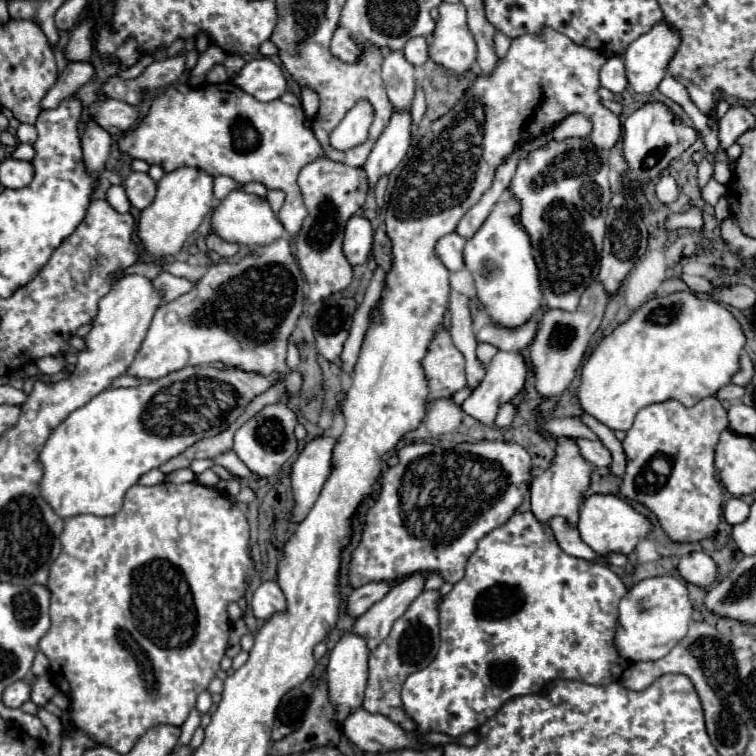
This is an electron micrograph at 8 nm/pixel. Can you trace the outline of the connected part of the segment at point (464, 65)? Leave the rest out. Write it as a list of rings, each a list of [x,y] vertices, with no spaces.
[[[440,3],[438,7],[440,17],[436,21],[436,29],[432,37],[428,39],[428,57],[436,65],[448,69],[456,77],[466,77],[466,73],[472,69],[476,63],[476,41],[468,29],[468,17],[466,17],[466,7],[462,3]]]

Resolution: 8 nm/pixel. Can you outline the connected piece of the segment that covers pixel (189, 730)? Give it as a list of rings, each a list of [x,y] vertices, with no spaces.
[[[191,710],[188,718],[183,723],[181,728],[181,733],[178,739],[178,743],[181,745],[187,745],[192,739],[192,736],[196,729],[201,725],[201,717],[202,715],[199,712],[195,712],[195,710]]]

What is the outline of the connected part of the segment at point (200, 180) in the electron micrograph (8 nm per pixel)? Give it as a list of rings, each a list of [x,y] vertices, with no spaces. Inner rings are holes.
[[[182,167],[176,169],[174,173],[166,173],[158,181],[158,191],[154,201],[144,211],[140,211],[140,217],[136,221],[136,235],[144,247],[144,253],[154,261],[160,261],[170,255],[178,255],[186,239],[198,229],[198,225],[202,223],[202,219],[212,207],[214,207],[212,177],[208,173],[190,167]]]

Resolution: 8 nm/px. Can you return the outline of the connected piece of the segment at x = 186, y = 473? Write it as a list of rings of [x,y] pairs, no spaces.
[[[176,469],[172,473],[166,475],[166,481],[170,483],[186,483],[186,481],[194,481],[194,473],[190,469]]]

